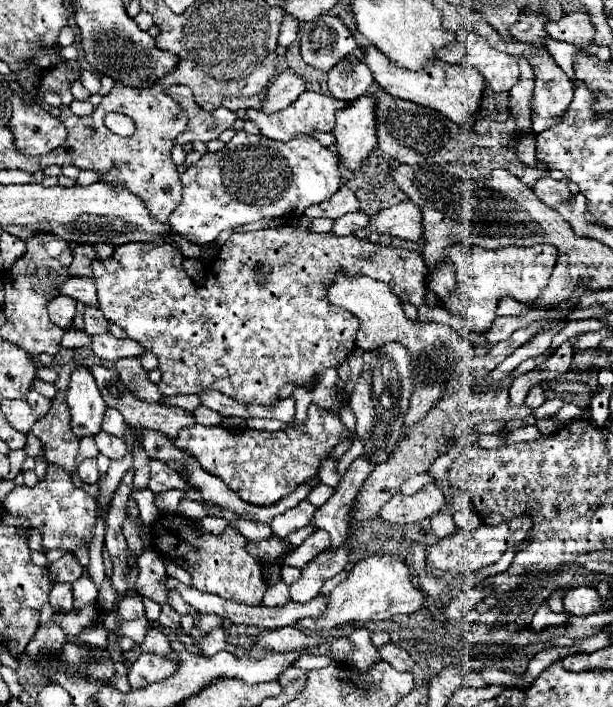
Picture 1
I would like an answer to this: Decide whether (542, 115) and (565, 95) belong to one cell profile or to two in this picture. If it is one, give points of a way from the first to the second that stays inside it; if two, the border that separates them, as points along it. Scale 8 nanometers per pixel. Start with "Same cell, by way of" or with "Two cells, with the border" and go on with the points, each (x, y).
Same cell, by way of (544, 111)

